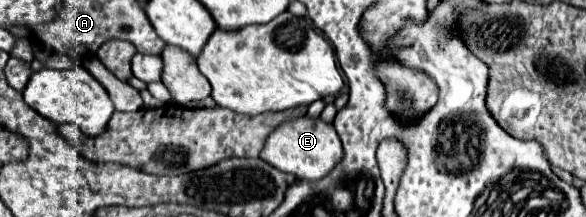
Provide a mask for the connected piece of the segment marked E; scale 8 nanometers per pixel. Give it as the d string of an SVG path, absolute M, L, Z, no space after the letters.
M302 117L298 121L288 121L280 125L274 133L270 133L260 157L268 161L272 167L284 173L292 173L298 179L318 181L320 177L326 177L338 165L338 161L344 157L342 151L344 151L342 141L330 123L324 123L322 119Z

